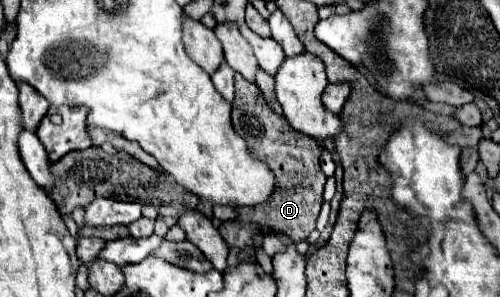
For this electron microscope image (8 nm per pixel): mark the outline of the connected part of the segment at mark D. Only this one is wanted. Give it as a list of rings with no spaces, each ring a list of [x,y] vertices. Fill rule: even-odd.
[[[239,73],[235,75],[235,103],[233,103],[233,111],[231,111],[231,121],[233,121],[235,133],[247,141],[249,153],[255,159],[267,161],[271,171],[277,175],[275,189],[265,203],[259,203],[253,207],[235,207],[239,217],[233,221],[225,221],[219,227],[219,233],[223,235],[223,239],[229,247],[227,267],[237,267],[239,263],[257,263],[255,247],[253,247],[255,235],[265,237],[275,231],[283,231],[295,243],[309,237],[309,233],[315,229],[315,221],[317,221],[321,205],[323,205],[323,185],[325,185],[327,177],[323,175],[323,171],[319,167],[319,157],[321,157],[319,143],[309,135],[293,131],[293,127],[287,123],[287,119],[277,117],[277,113],[263,99],[259,87],[255,83],[245,81]]]

